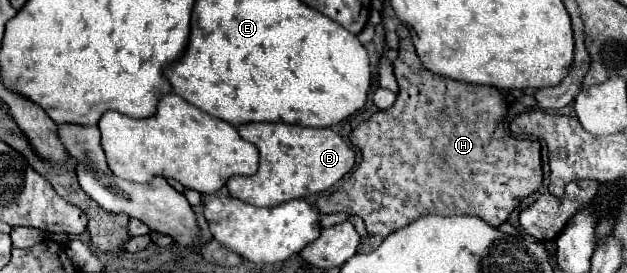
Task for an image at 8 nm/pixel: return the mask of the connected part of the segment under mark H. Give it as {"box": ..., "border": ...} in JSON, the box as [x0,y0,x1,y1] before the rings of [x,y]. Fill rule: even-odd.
{"box":[315,24,543,253],"border":[[[399,24],[397,34],[401,38],[399,56],[393,62],[393,72],[399,84],[397,100],[391,108],[375,112],[351,132],[349,138],[361,150],[363,160],[341,184],[341,188],[337,188],[333,194],[321,194],[315,204],[321,214],[345,212],[363,218],[367,236],[359,244],[361,253],[375,250],[385,236],[425,214],[477,214],[485,218],[487,224],[499,228],[515,206],[523,198],[537,192],[543,182],[539,142],[513,138],[503,126],[503,116],[507,114],[505,98],[491,86],[465,84],[427,70],[413,48],[407,26]]]}

